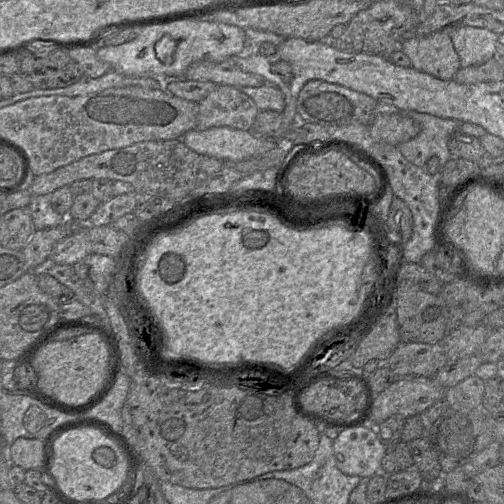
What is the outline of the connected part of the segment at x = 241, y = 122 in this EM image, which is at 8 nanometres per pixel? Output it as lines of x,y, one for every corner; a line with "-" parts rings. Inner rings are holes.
217,85
198,106
198,130
221,126
251,130
260,111
248,95
230,85

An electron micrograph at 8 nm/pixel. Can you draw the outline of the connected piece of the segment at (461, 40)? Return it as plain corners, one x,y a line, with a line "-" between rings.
463,26
451,29
450,37
459,56
460,68
479,65
491,59
498,36
486,28

